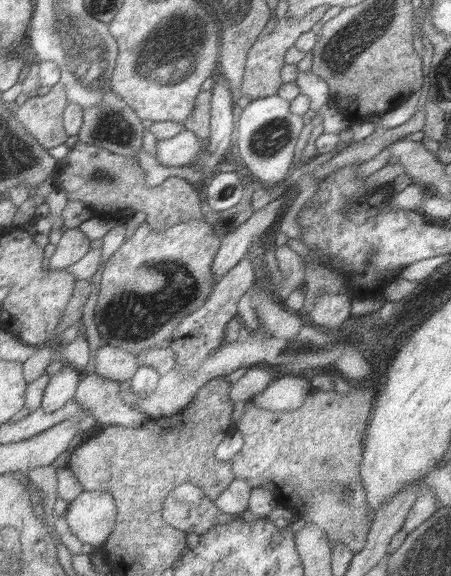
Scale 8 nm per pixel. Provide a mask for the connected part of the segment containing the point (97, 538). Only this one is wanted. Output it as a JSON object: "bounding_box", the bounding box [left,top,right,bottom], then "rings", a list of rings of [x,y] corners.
{"bounding_box":[65,490,117,546],"rings":[[[105,490],[81,492],[67,504],[65,520],[69,524],[69,532],[75,534],[81,544],[103,546],[115,528],[117,506],[113,496]]]}

